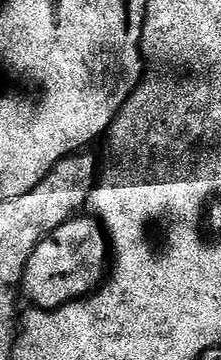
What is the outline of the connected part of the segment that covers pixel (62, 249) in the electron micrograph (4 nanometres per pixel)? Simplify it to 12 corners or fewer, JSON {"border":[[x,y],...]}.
{"border":[[78,215],[31,255],[24,296],[52,311],[106,280],[101,222]]}

